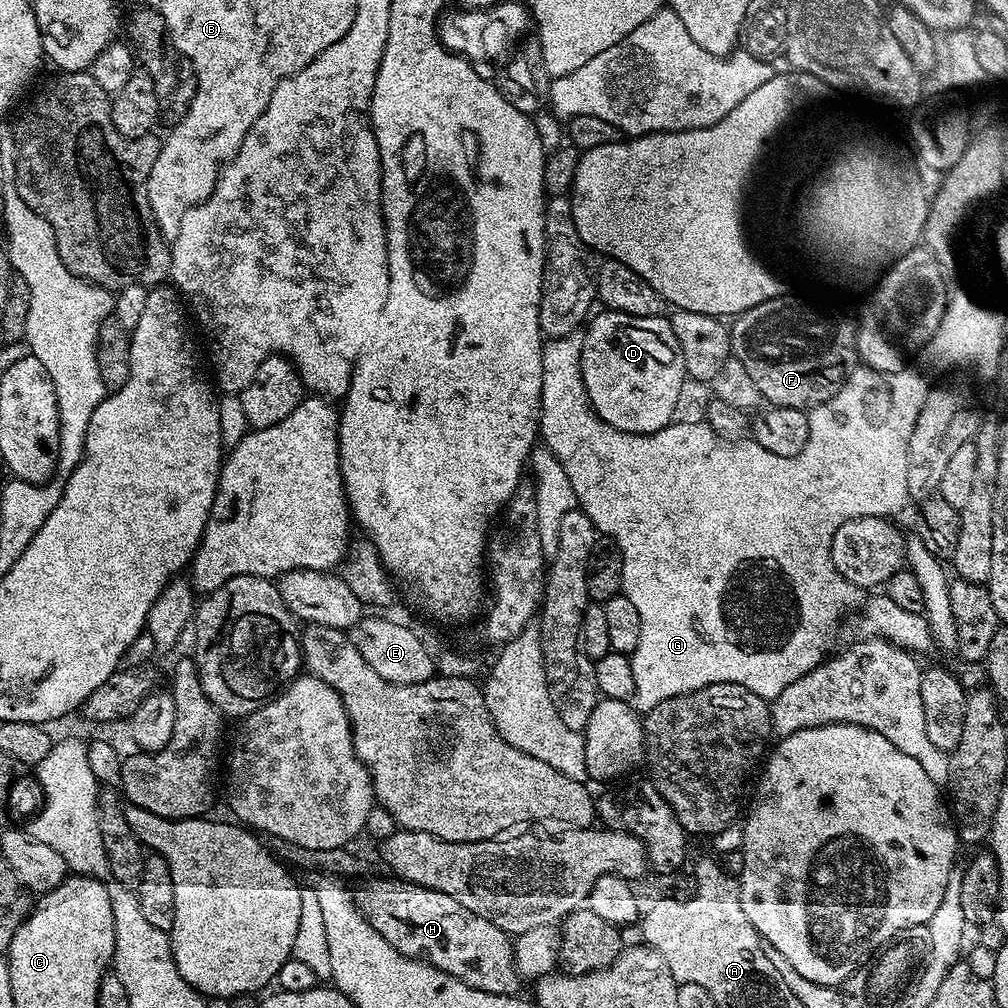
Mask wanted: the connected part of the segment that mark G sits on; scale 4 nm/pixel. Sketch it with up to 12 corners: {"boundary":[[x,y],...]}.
{"boundary":[[583,331],[540,431],[614,540],[644,672],[773,701],[856,600],[909,503],[923,399],[808,412],[778,458],[602,422]]}

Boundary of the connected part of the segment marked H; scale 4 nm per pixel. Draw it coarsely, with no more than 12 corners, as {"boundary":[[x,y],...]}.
{"boundary":[[391,874],[355,889],[402,956],[474,990],[521,991],[513,937]]}

